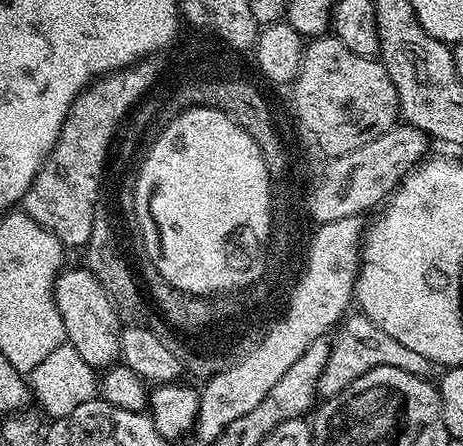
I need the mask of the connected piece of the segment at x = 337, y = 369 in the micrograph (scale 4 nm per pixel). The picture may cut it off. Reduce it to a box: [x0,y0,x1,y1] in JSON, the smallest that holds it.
[318,314,430,397]

